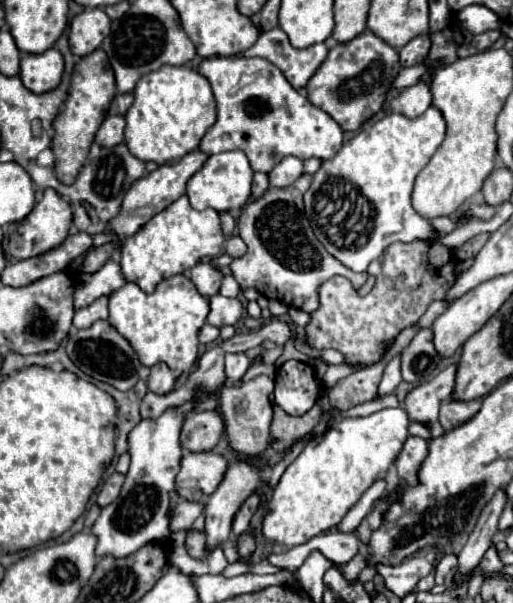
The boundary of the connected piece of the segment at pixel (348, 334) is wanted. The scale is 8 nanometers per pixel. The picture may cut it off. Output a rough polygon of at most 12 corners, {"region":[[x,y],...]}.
{"region":[[439,241],[393,243],[367,297],[321,285],[317,349],[371,365],[455,283]]}

